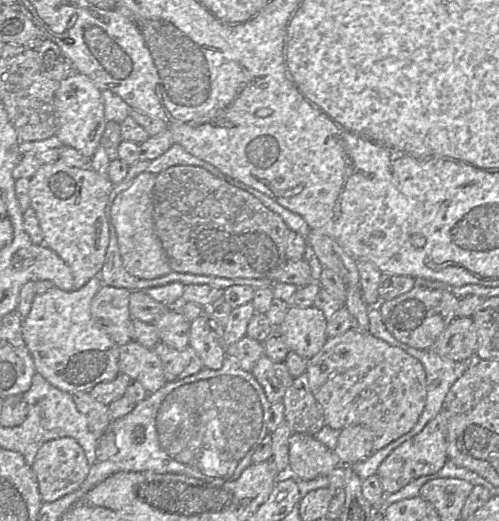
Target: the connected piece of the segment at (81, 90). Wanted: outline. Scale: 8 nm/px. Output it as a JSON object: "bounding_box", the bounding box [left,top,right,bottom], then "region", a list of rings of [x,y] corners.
{"bounding_box":[54,72,107,158],"region":[[[76,72],[60,81],[54,99],[56,136],[64,146],[72,147],[92,158],[101,144],[107,120],[104,113],[102,91],[86,75]]]}

